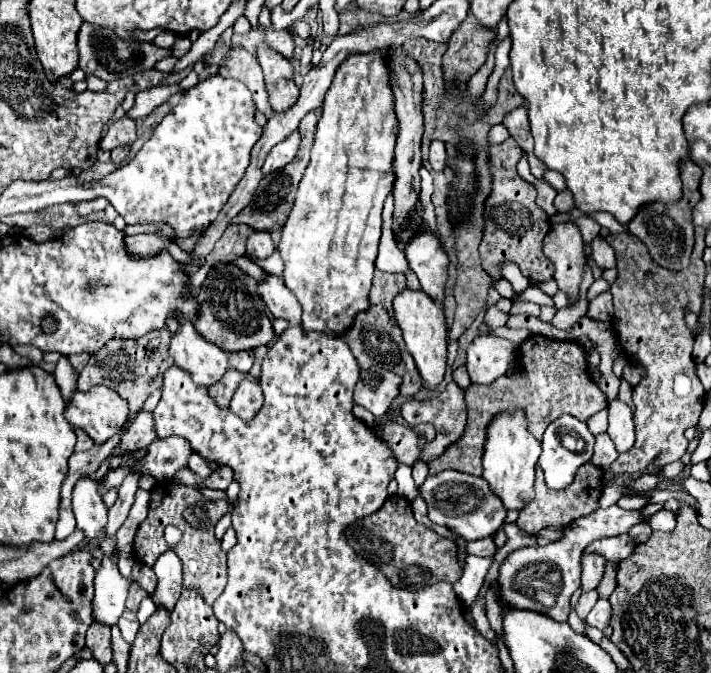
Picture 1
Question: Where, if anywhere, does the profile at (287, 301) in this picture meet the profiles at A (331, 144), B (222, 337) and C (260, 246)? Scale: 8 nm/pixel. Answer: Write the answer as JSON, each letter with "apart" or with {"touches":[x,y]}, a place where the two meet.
{"A":{"touches":[294,297]},"B":{"touches":[261,297]},"C":"apart"}

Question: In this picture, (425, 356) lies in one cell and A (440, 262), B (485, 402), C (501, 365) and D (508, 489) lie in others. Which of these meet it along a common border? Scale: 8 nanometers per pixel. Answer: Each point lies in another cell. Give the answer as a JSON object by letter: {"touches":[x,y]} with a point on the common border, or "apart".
{"A":{"touches":[430,297]},"B":"apart","C":"apart","D":"apart"}

